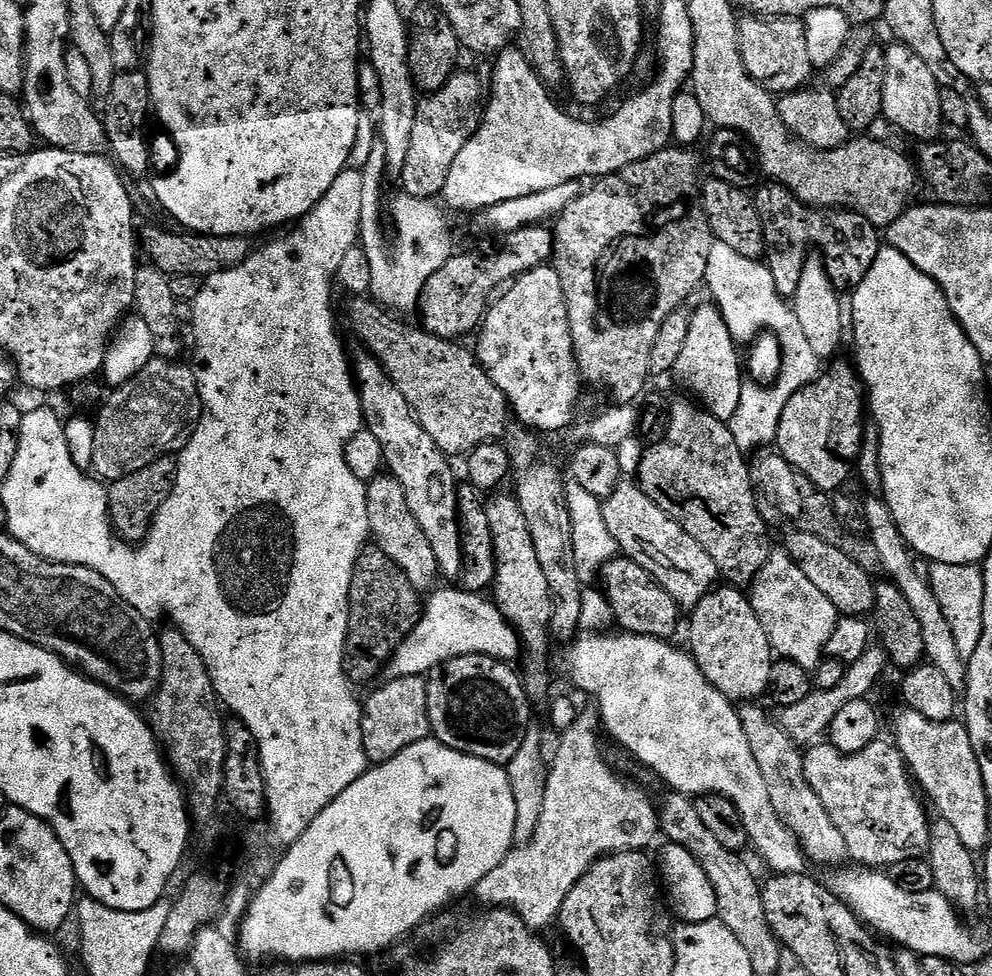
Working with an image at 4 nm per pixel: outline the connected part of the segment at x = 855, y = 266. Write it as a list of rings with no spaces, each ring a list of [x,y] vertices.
[[[764,182],[764,185],[757,192],[754,192],[754,199],[760,221],[764,227],[766,263],[770,274],[774,274],[774,286],[778,286],[778,294],[782,294],[786,298],[795,296],[798,282],[802,278],[802,266],[808,259],[810,250],[819,250],[822,253],[824,265],[828,268],[830,282],[844,294],[855,290],[862,282],[862,278],[866,278],[870,266],[874,266],[874,258],[878,258],[878,250],[882,247],[882,232],[881,229],[875,228],[862,214],[838,208],[827,210],[813,208],[800,201],[789,188],[783,188],[781,184],[775,182]]]

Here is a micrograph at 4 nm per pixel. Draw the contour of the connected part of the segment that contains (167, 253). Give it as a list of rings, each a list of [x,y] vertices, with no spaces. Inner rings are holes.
[[[148,228],[139,233],[142,252],[148,255],[147,263],[162,270],[165,276],[194,275],[207,278],[227,268],[233,268],[250,255],[249,237],[246,236],[202,236],[187,230],[167,232],[164,228]]]

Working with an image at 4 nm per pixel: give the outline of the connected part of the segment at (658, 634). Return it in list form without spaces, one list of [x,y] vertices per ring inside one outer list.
[[[617,558],[612,560],[604,567],[602,573],[602,591],[606,599],[609,600],[610,606],[613,608],[613,618],[617,625],[624,628],[625,633],[634,636],[652,636],[656,640],[668,640],[676,632],[676,627],[680,624],[680,616],[682,609],[676,605],[674,598],[670,598],[670,594],[666,594],[666,590],[652,577],[646,570],[642,570],[642,566],[638,566],[638,562],[627,558]]]

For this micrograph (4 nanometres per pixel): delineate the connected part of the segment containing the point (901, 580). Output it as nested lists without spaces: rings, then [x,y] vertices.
[[[883,499],[863,501],[862,511],[866,521],[866,536],[872,541],[874,550],[878,550],[880,566],[887,579],[906,594],[906,602],[914,609],[918,617],[918,626],[922,626],[922,642],[927,663],[932,664],[954,686],[957,694],[963,693],[964,684],[968,681],[966,662],[958,654],[958,646],[954,643],[954,634],[950,631],[950,624],[946,622],[946,614],[942,614],[942,606],[938,606],[938,598],[934,598],[934,590],[927,579],[916,569],[917,561],[910,551],[907,542],[902,538],[890,510],[884,505]]]

